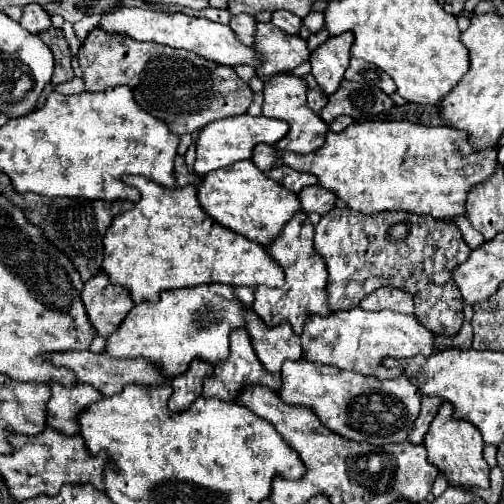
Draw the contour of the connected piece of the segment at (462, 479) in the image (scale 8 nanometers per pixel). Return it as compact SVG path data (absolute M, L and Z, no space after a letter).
M447 401L442 404L436 419L430 425L430 431L424 437L424 447L428 451L428 461L438 467L438 471L446 477L446 481L452 487L462 487L462 489L488 489L490 487L490 467L482 457L482 449L484 449L484 441L482 435L478 433L478 429L474 429L474 425L466 423L466 421L456 421L450 415L450 409L447 407Z

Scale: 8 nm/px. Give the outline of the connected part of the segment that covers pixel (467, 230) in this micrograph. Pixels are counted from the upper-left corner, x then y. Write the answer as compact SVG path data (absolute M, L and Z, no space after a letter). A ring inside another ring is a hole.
M454 217L452 221L458 223L458 227L460 227L462 235L464 235L464 241L466 241L472 249L476 249L476 247L480 247L480 245L484 243L484 237L482 237L476 229L472 229L472 225L470 225L468 219L464 219L464 217Z

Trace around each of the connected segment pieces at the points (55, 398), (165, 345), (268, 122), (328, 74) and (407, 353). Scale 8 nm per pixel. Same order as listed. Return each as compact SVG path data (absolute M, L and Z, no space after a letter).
M52 383L50 387L52 397L48 401L48 427L64 435L76 435L80 431L78 415L92 403L104 399L104 393L86 383L76 383L70 389L58 383Z
M196 285L196 287L186 287L186 289L176 289L170 293L162 293L160 301L150 305L140 303L134 305L134 309L126 315L126 319L120 323L120 327L114 331L114 335L108 337L108 347L106 353L112 357L146 357L162 367L162 373L166 377L176 377L182 375L194 359L206 361L210 365L216 365L220 361L226 361L230 355L230 333L234 329L246 329L246 307L240 303L234 295L234 287L230 285Z
M248 113L238 115L238 117L230 117L230 119L222 119L222 121L212 121L210 125L206 125L206 129L202 129L202 133L196 139L196 163L194 163L194 173L204 177L210 171L222 169L222 167L230 167L236 161L242 159L252 159L252 149L258 143L266 143L266 145L274 145L276 141L280 141L286 133L288 133L288 123L282 119L266 119L264 115L252 117Z
M342 33L338 37L330 37L310 55L312 75L326 95L334 93L344 79L344 71L350 61L350 47L354 43L352 33Z
M360 307L348 309L348 311L334 311L326 317L314 315L304 327L304 333L300 335L302 347L304 347L304 359L326 363L344 371L354 371L362 375L372 375L376 367L382 365L384 357L394 359L406 359L414 355L432 355L436 353L434 341L436 335L420 325L420 321L414 315L404 313L370 313Z

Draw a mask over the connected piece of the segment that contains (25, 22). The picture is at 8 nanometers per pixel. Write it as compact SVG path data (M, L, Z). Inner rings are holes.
M26 5L20 25L24 29L28 29L30 33L42 33L42 31L50 29L52 21L50 21L50 15L40 5Z

